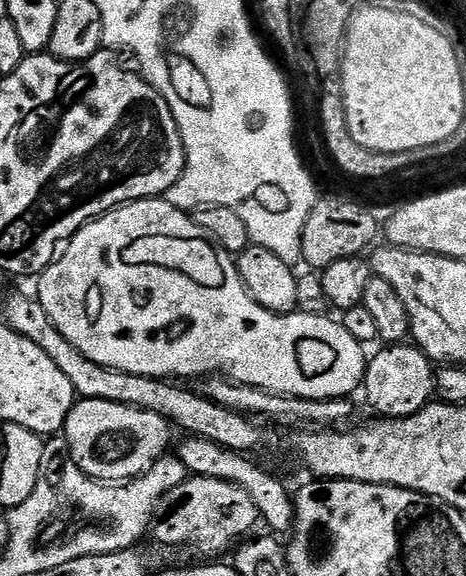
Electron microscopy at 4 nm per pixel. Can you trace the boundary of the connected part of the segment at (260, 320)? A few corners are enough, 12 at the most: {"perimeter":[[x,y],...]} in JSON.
{"perimeter":[[168,198],[80,227],[36,280],[91,361],[343,399],[367,355],[276,315]]}

